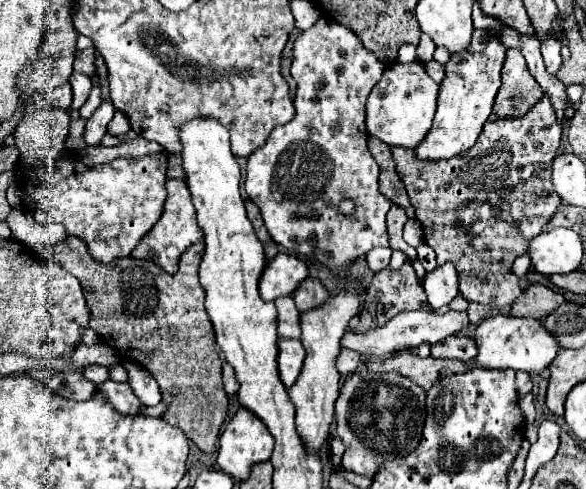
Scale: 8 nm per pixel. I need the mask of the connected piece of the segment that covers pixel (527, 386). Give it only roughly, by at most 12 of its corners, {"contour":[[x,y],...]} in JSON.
{"contour":[[528,373],[516,375],[516,389],[520,395],[532,391],[532,379]]}

